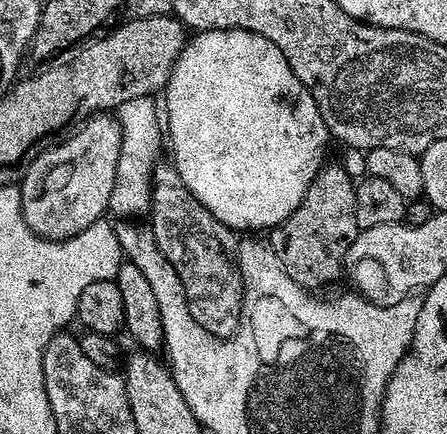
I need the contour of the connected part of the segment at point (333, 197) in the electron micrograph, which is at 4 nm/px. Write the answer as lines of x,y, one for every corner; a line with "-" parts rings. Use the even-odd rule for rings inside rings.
326,163
315,174
311,186
307,186
307,194
303,194
295,211
268,233
267,243
277,255
277,261
300,288
318,290
317,288
325,288
337,279
342,279
345,255
359,231
355,218
356,193
355,180
352,180
339,165

